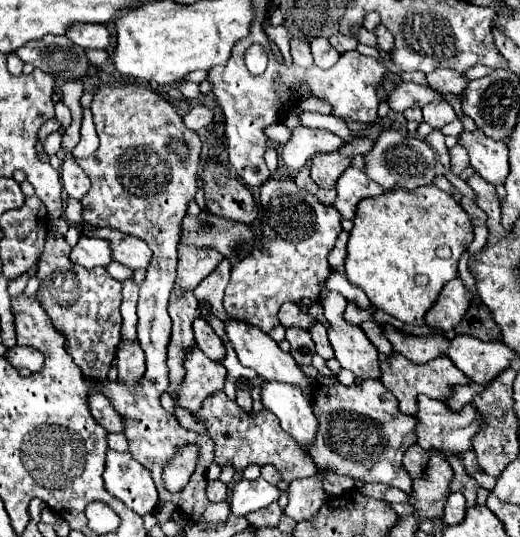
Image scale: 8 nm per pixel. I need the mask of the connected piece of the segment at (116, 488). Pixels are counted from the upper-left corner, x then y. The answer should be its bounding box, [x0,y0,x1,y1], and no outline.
[104,452,158,516]

